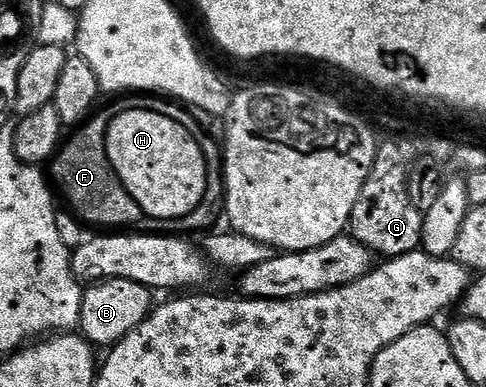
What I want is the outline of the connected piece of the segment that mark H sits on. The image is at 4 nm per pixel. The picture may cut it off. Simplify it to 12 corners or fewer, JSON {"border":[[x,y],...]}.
{"border":[[154,109],[106,132],[114,174],[139,210],[189,218],[206,197],[206,156]]}

